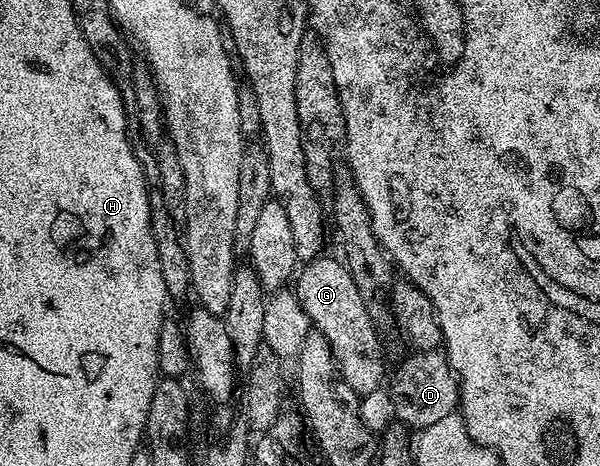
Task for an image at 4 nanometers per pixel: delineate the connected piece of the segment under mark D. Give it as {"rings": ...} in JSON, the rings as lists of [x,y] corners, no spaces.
{"rings":[[[432,349],[428,352],[417,351],[412,355],[414,356],[397,370],[392,384],[390,380],[390,391],[396,420],[405,427],[420,432],[439,419],[455,415],[460,403],[460,383],[455,373],[452,373],[443,351]]]}

